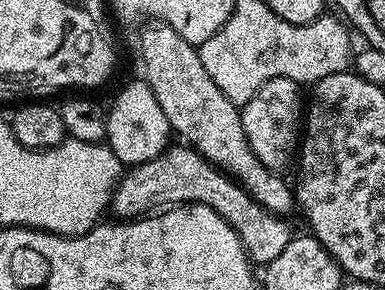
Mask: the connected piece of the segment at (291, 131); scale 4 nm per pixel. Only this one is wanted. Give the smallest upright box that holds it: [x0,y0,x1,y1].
[240,78,303,171]

